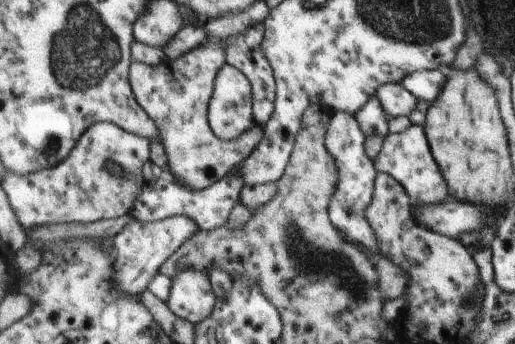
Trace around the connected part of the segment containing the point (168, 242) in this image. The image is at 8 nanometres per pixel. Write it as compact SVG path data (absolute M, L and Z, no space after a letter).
M171 216L166 220L142 223L135 217L113 238L115 245L115 290L131 296L141 296L151 280L160 274L163 264L175 254L187 240L199 232L199 226L189 216Z

